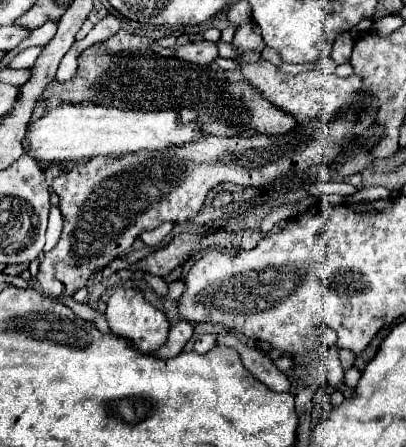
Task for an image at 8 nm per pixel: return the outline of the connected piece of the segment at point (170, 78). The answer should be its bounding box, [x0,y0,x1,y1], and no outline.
[39,47,295,137]

